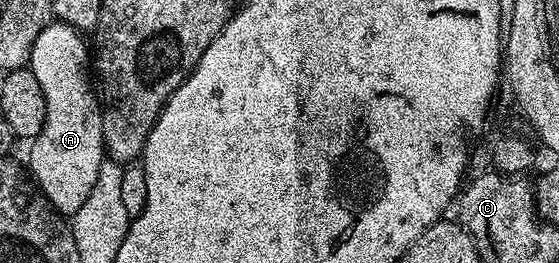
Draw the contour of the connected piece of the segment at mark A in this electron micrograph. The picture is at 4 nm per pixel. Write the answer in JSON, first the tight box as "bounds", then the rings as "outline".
{"bounds":[26,21,106,217],"outline":[[[52,21],[38,33],[28,55],[28,67],[38,77],[42,97],[46,97],[46,121],[40,136],[31,140],[26,167],[32,182],[62,217],[71,217],[82,209],[106,158],[102,133],[104,113],[97,88],[96,91],[92,88],[90,47],[84,44],[84,39],[70,25]]]}

